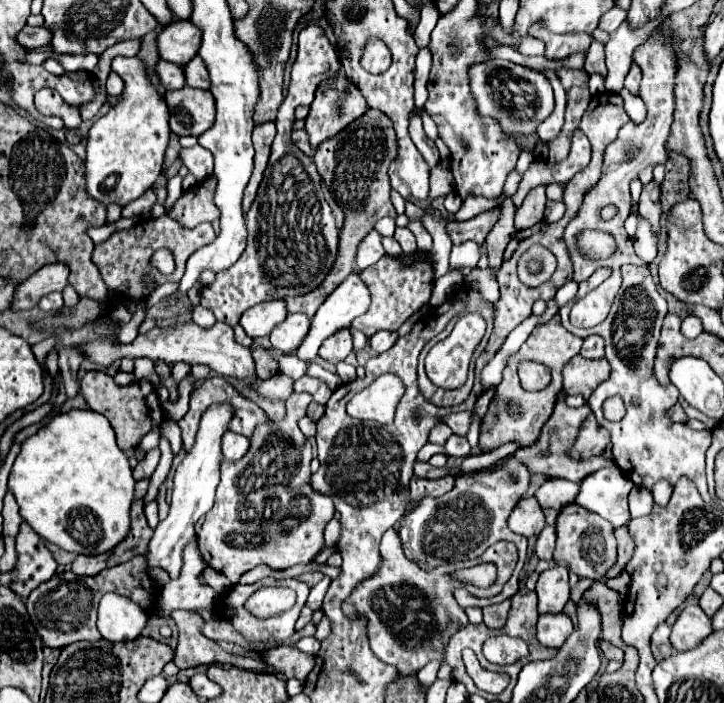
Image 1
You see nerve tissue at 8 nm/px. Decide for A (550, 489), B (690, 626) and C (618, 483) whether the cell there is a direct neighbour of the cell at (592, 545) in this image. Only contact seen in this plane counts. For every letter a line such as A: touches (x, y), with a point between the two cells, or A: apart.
A: touches (566, 504)
B: apart
C: touches (596, 513)

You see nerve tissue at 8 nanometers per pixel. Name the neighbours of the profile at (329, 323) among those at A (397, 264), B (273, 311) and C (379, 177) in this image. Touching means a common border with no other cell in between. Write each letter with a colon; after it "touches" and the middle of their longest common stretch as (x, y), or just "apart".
A: touches (366, 310)
B: apart
C: touches (330, 292)

